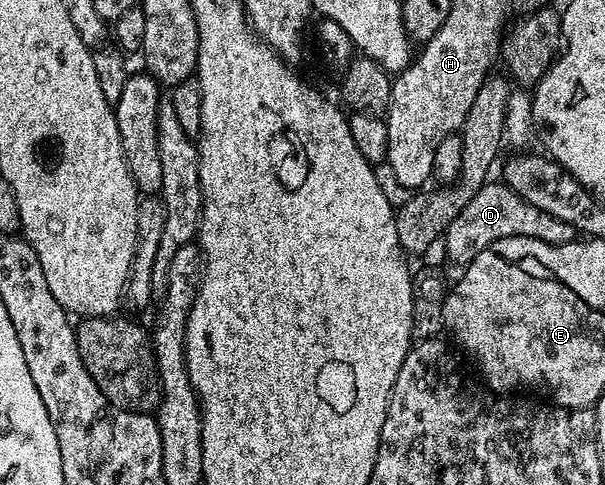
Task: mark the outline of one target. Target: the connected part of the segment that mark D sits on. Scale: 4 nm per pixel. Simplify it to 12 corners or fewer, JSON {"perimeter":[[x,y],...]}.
{"perimeter":[[490,180],[450,220],[446,254],[465,264],[512,236],[575,241],[548,216]]}

